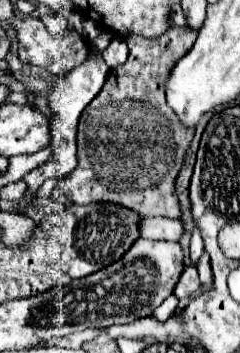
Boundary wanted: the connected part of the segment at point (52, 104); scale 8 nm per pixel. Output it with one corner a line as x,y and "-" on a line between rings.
92,51
92,57
88,57
86,63
82,63
80,67
76,67
74,71
66,73
64,77
60,77
60,81
54,85
54,89
48,93
48,107
52,109
52,119
50,119
50,129
52,129
52,141
50,141
50,147
52,147
52,155
46,163
42,163
40,167
32,169
30,173
24,175
24,181
28,183
28,191
22,199
22,205
20,205
20,213
24,213
32,201
32,195
36,193
36,189
50,177
56,177
56,179
62,179
66,173
70,173
74,167
76,167
76,125
78,125
78,117
80,113
84,111
84,107
96,97
96,93
102,89
104,81
106,81
106,75
108,75
108,65
104,63
102,59
102,53
100,51

